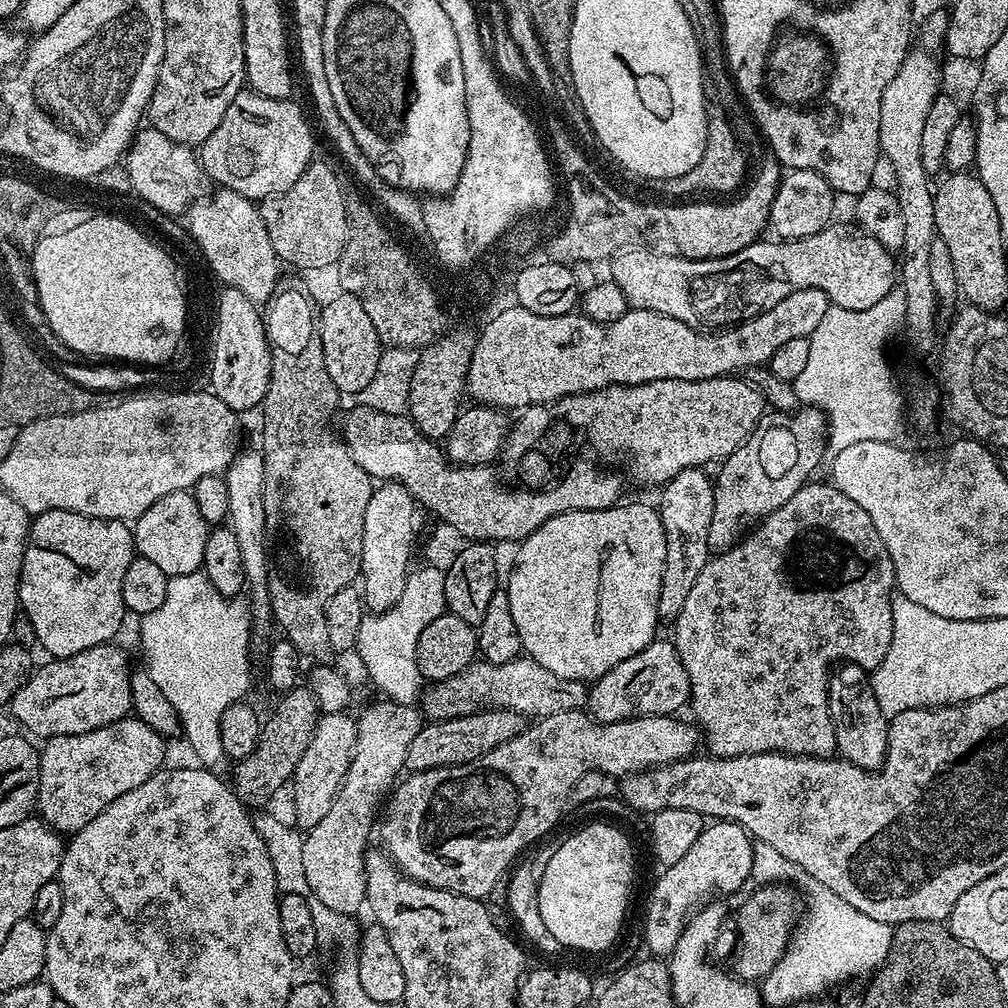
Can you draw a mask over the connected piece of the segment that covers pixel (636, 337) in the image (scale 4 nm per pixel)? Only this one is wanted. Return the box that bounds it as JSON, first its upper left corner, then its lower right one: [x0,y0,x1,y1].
[467,288,829,410]

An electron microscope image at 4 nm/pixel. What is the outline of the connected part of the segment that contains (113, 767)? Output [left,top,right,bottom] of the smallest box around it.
[38,718,165,834]

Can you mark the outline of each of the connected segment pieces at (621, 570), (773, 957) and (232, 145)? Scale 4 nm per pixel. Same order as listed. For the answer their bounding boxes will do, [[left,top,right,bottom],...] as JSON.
[[506,502,666,682],[735,882,802,982],[198,90,316,202]]

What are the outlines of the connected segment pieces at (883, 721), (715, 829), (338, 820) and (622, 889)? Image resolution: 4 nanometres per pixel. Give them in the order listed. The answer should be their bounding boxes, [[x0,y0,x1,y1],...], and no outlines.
[[828,663,889,772],[644,820,754,958],[302,698,424,916],[538,824,636,952]]

